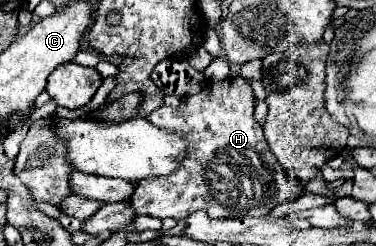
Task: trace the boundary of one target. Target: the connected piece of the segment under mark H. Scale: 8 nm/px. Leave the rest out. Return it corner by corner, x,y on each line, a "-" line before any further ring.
227,77
219,83
207,83
199,93
181,99
179,107
167,107
161,105
157,111
153,111
147,119
169,131
183,133
187,137
187,157
183,159
181,167
167,175
167,177
155,177
139,181
131,205
135,207
137,215
151,215
151,217
173,217
173,219
185,219
195,211
207,211
213,219
235,219
241,215
249,217
261,217
267,215
275,205
291,203
303,195
301,185
295,179
289,179
285,175
285,167
273,159
273,153
269,151
269,145
265,143
265,135
261,125
253,117
255,113
255,97
251,91
251,83
243,81
241,77

